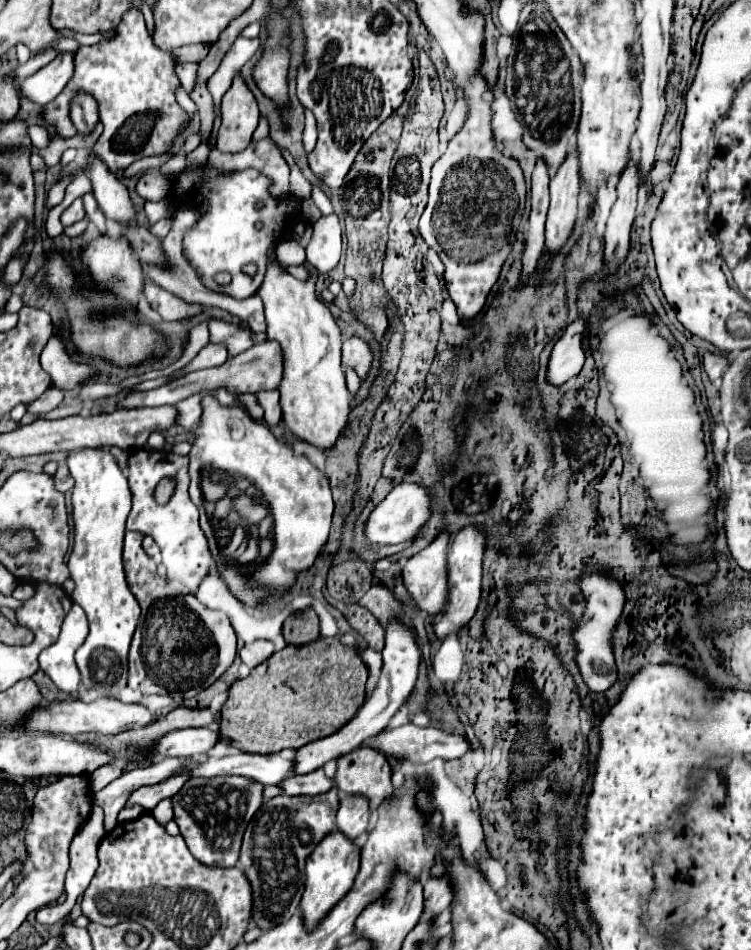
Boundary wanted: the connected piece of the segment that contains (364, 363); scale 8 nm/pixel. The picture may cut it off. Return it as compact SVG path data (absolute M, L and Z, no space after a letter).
M350 337L350 339L344 341L344 345L342 345L342 365L354 367L356 373L360 377L364 377L370 369L370 363L372 363L372 353L362 339Z

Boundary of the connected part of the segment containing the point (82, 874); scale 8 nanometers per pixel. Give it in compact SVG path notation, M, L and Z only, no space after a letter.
M94 805L84 827L78 831L78 835L74 837L74 841L70 845L70 869L66 873L66 901L60 907L54 905L52 909L40 909L36 913L38 923L54 925L56 921L60 921L64 915L70 913L76 899L90 885L90 881L98 869L96 845L106 835L106 831L102 827L102 819L104 819L102 809Z

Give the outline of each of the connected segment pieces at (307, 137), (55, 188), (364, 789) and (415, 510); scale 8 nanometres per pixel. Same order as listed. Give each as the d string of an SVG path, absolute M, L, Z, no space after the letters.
M306 111L306 127L304 127L304 135L302 135L302 143L304 143L304 151L306 155L312 153L312 149L316 147L318 141L318 133L316 133L316 119L310 111Z
M64 175L64 177L58 177L58 181L50 187L50 191L46 193L46 207L48 207L48 209L56 207L56 205L64 199L64 191L66 191L68 183L72 183L72 177L74 177L74 175Z
M360 747L338 759L336 785L348 795L362 795L370 803L370 811L392 799L388 759L370 747Z
M400 483L370 513L370 517L364 525L364 535L366 535L366 541L370 545L410 543L414 539L414 533L428 521L428 517L430 517L430 495L428 495L428 491L418 487L416 483Z

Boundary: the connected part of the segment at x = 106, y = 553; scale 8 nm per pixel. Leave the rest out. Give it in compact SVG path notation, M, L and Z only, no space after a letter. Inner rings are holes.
M108 449L74 451L68 457L68 467L76 481L72 489L74 549L68 559L70 577L76 583L72 599L86 611L90 623L90 633L76 651L76 663L84 685L104 687L106 695L116 695L126 687L128 647L140 617L140 605L128 589L122 567L124 525L132 495L126 475Z

